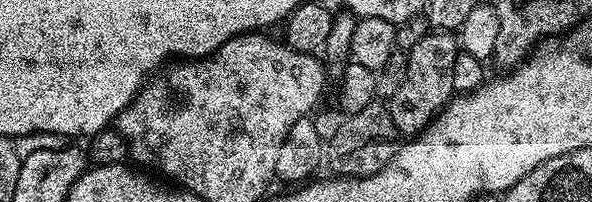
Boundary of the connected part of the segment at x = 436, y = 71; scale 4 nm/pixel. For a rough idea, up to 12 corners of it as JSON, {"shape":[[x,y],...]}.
{"shape":[[430,29],[412,47],[388,110],[421,133],[455,94],[457,38]]}

